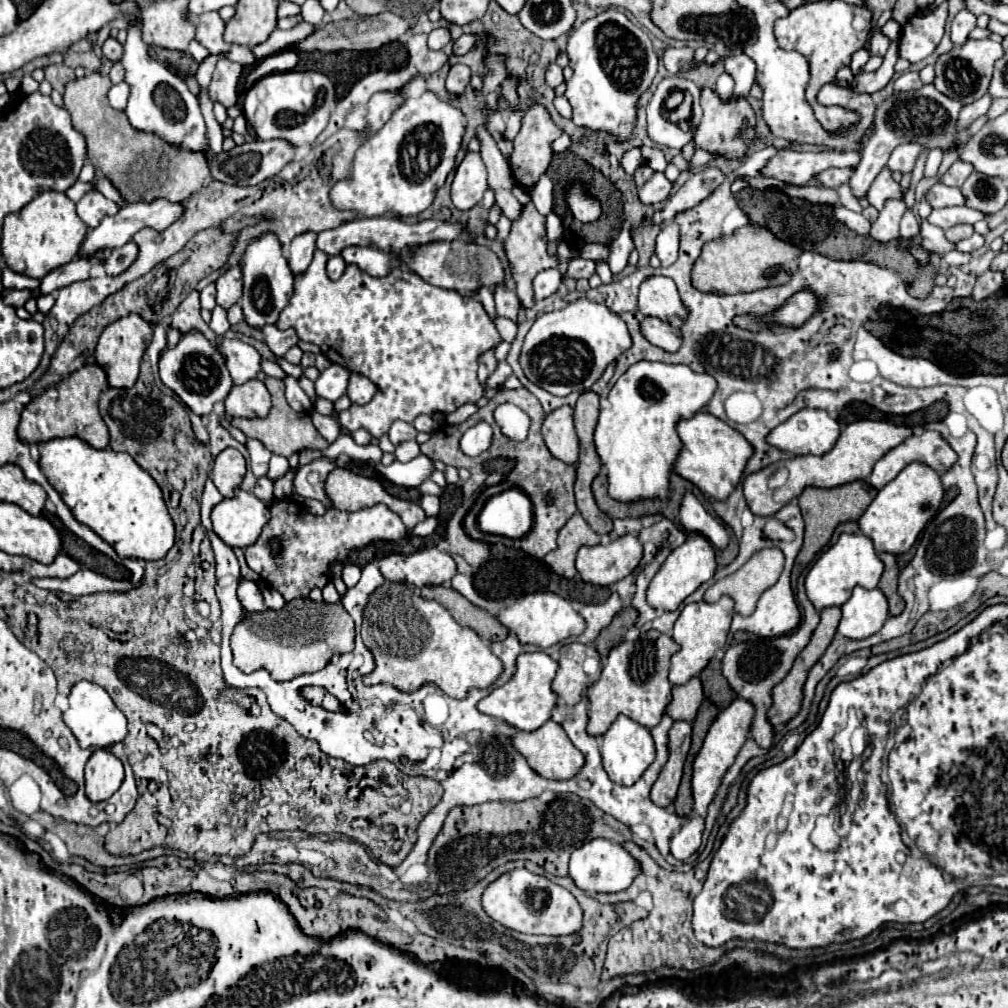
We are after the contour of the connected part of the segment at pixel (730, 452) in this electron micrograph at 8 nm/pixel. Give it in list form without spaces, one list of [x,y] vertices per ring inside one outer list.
[[[699,412],[691,420],[679,422],[677,434],[683,442],[683,450],[675,462],[675,472],[711,498],[727,500],[741,482],[747,460],[753,456],[753,446],[747,438],[709,412]]]

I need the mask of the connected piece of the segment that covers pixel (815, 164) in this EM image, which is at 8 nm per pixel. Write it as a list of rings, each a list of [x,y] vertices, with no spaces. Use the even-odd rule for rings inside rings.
[[[777,152],[763,168],[763,176],[771,176],[789,184],[805,184],[811,176],[827,168],[855,168],[859,162],[857,152],[839,154],[831,152]]]

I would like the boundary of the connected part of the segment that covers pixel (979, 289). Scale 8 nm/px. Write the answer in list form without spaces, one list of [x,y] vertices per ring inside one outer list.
[[[987,270],[985,274],[981,274],[975,282],[973,288],[973,298],[975,300],[985,300],[989,296],[993,296],[995,292],[999,292],[1005,286],[1005,274],[1003,272],[995,272],[995,270]]]

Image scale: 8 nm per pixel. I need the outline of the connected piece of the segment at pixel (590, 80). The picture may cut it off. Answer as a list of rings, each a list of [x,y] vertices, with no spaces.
[[[611,8],[583,22],[575,32],[571,32],[567,42],[567,56],[569,56],[569,66],[573,68],[573,78],[567,80],[565,98],[573,106],[573,124],[611,136],[619,144],[631,140],[637,124],[639,98],[651,86],[657,74],[657,54],[647,32],[635,26],[623,12]]]

